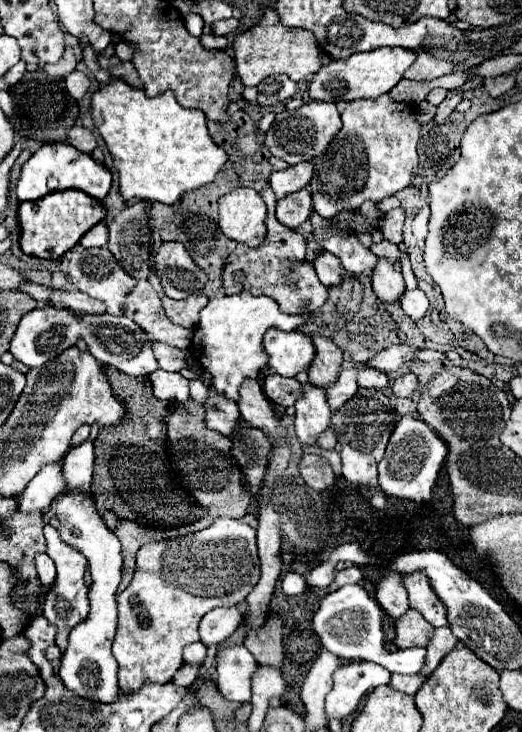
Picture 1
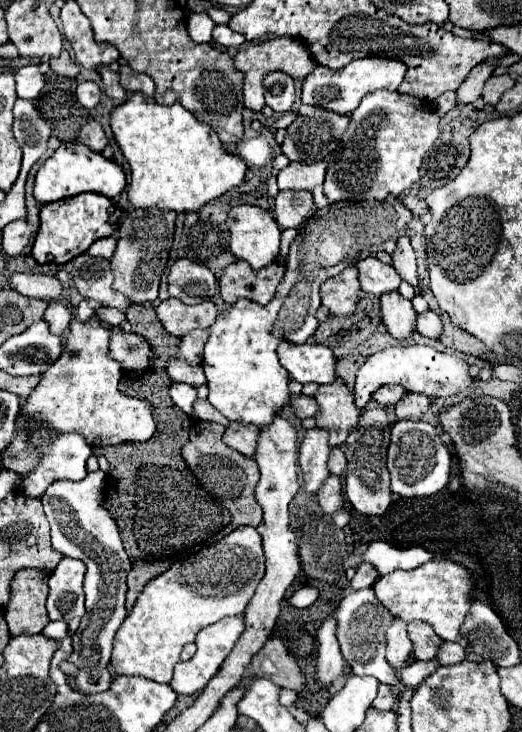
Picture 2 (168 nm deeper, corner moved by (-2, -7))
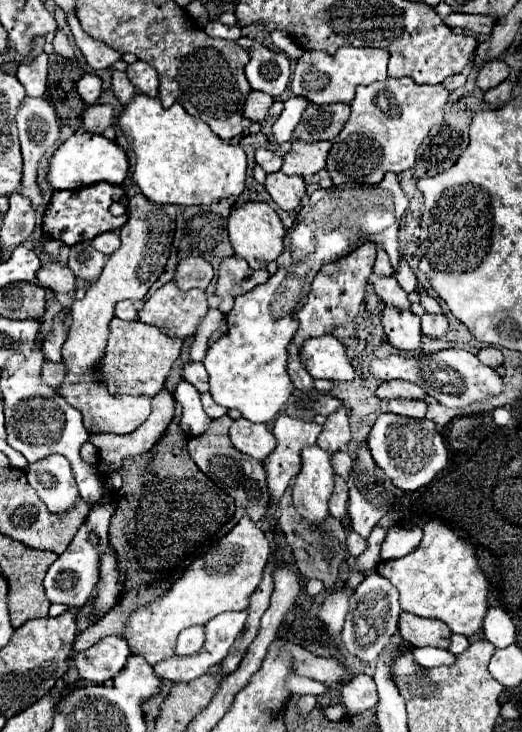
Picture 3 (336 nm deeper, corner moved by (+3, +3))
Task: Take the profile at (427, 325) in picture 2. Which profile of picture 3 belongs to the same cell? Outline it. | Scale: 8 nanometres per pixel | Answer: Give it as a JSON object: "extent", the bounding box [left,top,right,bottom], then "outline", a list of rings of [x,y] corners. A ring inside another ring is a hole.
{"extent":[422,314,448,338],"outline":[[[424,314],[422,316],[422,334],[430,336],[430,338],[444,338],[448,332],[448,320],[446,316],[432,316],[432,314]]]}

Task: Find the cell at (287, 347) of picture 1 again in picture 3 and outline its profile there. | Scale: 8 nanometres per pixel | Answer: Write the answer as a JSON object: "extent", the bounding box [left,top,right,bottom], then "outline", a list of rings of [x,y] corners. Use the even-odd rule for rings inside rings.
{"extent":[300,334,356,380],"outline":[[[324,334],[320,338],[312,338],[304,342],[300,350],[300,358],[312,378],[328,378],[328,380],[354,380],[356,370],[346,356],[346,346],[334,338],[332,334]]]}

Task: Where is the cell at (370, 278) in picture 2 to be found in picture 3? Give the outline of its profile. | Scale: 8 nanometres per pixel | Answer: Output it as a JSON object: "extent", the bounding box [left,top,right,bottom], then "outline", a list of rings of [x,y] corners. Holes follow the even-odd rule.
{"extent":[372,276,410,310],"outline":[[[394,276],[388,278],[380,278],[380,280],[372,280],[372,286],[376,290],[376,294],[388,304],[388,306],[396,306],[400,310],[410,310],[410,300],[408,294],[404,294],[404,290],[400,290],[398,282]]]}

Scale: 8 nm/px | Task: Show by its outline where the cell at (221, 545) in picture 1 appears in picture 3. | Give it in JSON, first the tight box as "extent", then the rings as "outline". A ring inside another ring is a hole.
{"extent":[124,516,272,664],"outline":[[[244,516],[214,548],[196,558],[160,600],[136,610],[136,614],[128,618],[124,638],[130,644],[130,650],[134,654],[142,654],[150,664],[156,664],[174,656],[176,636],[184,628],[206,624],[228,610],[246,610],[250,594],[262,580],[270,552],[272,546],[264,532]]]}

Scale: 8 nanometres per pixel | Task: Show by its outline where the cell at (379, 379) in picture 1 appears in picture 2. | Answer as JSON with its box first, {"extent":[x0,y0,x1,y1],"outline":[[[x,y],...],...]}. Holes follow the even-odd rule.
{"extent":[371,384,405,406],"outline":[[[389,384],[389,386],[381,386],[379,390],[375,390],[371,398],[379,402],[381,406],[395,406],[403,396],[405,396],[405,388]]]}

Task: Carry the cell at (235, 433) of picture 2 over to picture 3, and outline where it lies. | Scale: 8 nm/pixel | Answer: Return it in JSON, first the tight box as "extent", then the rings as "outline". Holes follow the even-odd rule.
{"extent":[230,418,276,460],"outline":[[[246,418],[234,420],[230,428],[230,438],[236,450],[256,460],[264,460],[276,448],[276,438],[266,428],[266,424],[254,424],[254,422],[248,422]]]}

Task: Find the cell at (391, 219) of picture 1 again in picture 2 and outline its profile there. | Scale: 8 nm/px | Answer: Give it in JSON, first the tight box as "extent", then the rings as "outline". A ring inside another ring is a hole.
{"extent":[391,236,417,286],"outline":[[[401,236],[397,240],[397,248],[391,254],[393,268],[399,272],[401,278],[405,278],[411,286],[417,286],[417,266],[415,266],[415,252],[409,244],[409,236]]]}

